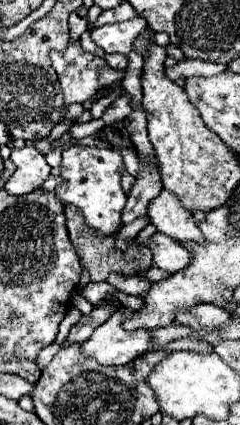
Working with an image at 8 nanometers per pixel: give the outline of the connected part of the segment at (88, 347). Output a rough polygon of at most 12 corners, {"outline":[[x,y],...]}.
{"outline":[[118,310],[82,344],[82,356],[122,366],[146,352],[150,332],[122,330]]}

